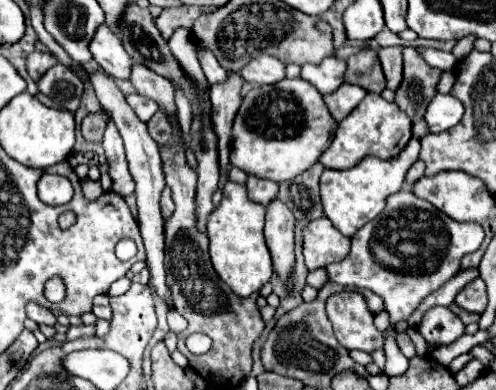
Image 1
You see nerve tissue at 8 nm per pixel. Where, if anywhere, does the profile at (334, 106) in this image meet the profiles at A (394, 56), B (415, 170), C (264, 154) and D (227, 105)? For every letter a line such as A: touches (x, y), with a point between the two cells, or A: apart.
A: apart
B: apart
C: touches (328, 109)
D: apart

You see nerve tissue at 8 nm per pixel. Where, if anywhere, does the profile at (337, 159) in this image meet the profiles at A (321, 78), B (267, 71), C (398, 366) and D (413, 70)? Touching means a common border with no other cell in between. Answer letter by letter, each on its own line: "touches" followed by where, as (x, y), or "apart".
A: apart
B: apart
C: apart
D: touches (407, 115)

